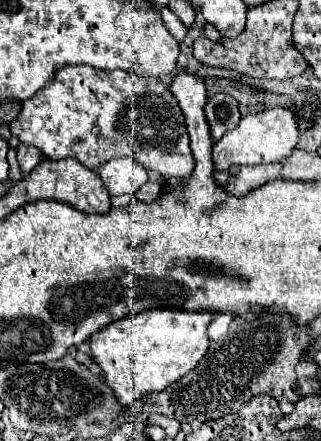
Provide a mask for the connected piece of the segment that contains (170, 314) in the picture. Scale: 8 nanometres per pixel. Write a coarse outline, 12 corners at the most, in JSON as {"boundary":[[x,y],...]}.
{"boundary":[[154,308],[90,338],[122,404],[202,360],[214,312]]}

